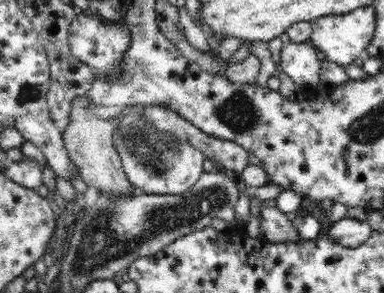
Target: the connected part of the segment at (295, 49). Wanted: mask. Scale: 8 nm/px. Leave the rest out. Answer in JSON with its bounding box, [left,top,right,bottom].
[280,42,321,89]

